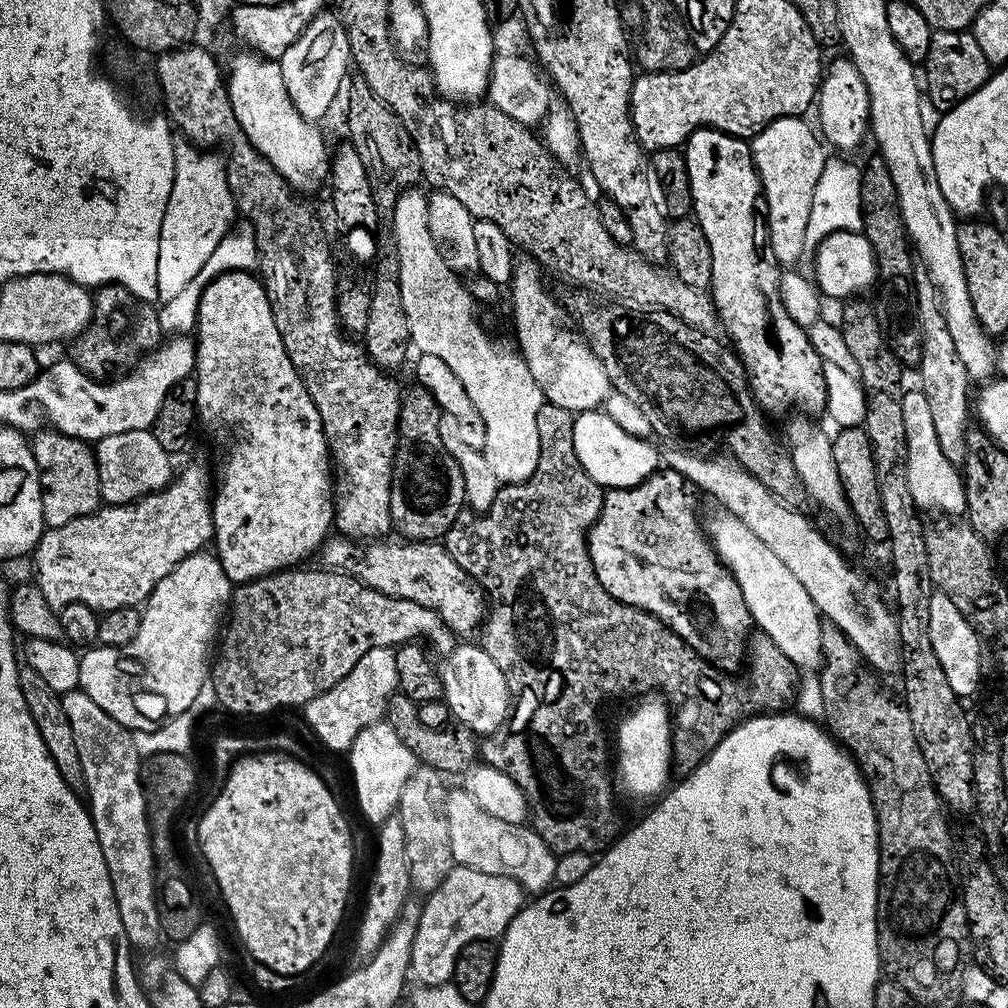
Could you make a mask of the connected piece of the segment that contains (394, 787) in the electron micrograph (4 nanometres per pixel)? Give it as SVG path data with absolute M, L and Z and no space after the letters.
M388 723L371 724L358 734L358 738L354 738L352 747L346 753L346 759L352 767L352 784L356 787L356 804L360 807L361 814L373 826L393 819L402 790L418 765L410 746L406 746L402 738L398 738L398 734Z

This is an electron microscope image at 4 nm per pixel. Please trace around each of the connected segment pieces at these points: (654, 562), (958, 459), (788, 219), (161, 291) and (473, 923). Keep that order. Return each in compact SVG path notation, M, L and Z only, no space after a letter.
M657 470L652 475L647 476L642 483L635 484L633 488L607 489L602 502L602 510L596 521L592 523L592 528L588 531L590 562L594 566L594 574L598 574L598 582L602 582L602 586L613 598L624 604L634 606L642 612L649 612L654 618L664 623L664 627L670 629L674 634L678 634L678 638L682 638L686 642L686 646L693 648L707 664L711 664L713 668L721 673L732 674L735 673L734 670L740 663L742 663L741 665L745 663L746 649L750 644L749 637L754 632L752 615L742 598L742 592L735 578L724 567L724 563L721 562L719 556L716 555L711 540L702 531L701 521L699 519L696 521L696 504L692 501L692 494L694 494L693 489L686 483L682 474L671 470Z
M920 266L915 269L916 313L920 315L920 333L922 334L922 358L918 365L920 371L919 387L926 394L926 402L930 405L930 414L934 421L934 430L938 433L938 444L942 452L954 465L963 465L966 458L966 442L964 435L970 427L970 377L966 366L962 366L962 358L958 358L958 350L950 339L950 330L946 330L946 318L940 311L940 298L936 295L934 282L928 279L928 269Z
M798 116L778 118L767 124L757 136L751 137L750 140L752 161L756 164L760 184L764 187L764 207L768 221L770 246L774 250L774 258L781 266L799 265L796 263L799 262L800 256L805 255L806 222L810 222L810 202L814 202L814 186L818 186L818 178L822 178L822 170L826 159L825 145L822 143L817 129L813 125L812 129L806 121L807 119Z
M191 142L176 144L174 154L174 186L170 190L170 202L166 202L166 214L162 218L162 230L158 238L158 294L161 301L177 297L179 293L209 261L210 254L218 247L223 236L230 231L237 219L236 198L228 185L226 164L208 150L201 150Z
M455 866L437 890L427 895L421 907L418 931L411 948L411 975L423 987L449 983L462 946L470 941L501 937L525 903L524 887L514 878Z

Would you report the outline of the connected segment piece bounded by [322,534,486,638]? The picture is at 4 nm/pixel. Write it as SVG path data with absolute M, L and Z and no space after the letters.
M339 534L333 535L322 545L323 567L328 570L344 572L348 576L355 576L366 586L378 590L394 598L406 598L410 602L418 602L418 606L426 606L440 616L440 624L449 628L453 636L468 638L483 625L486 615L486 597L483 588L469 576L454 558L450 558L447 548L440 542L401 542L399 539L377 538L371 542L358 546L357 541Z

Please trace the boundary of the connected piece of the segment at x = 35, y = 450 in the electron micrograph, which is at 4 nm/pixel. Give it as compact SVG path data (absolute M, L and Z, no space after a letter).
M41 430L31 437L30 447L40 475L42 518L47 527L66 526L66 522L82 518L101 507L96 457L85 441L63 436L55 430Z

